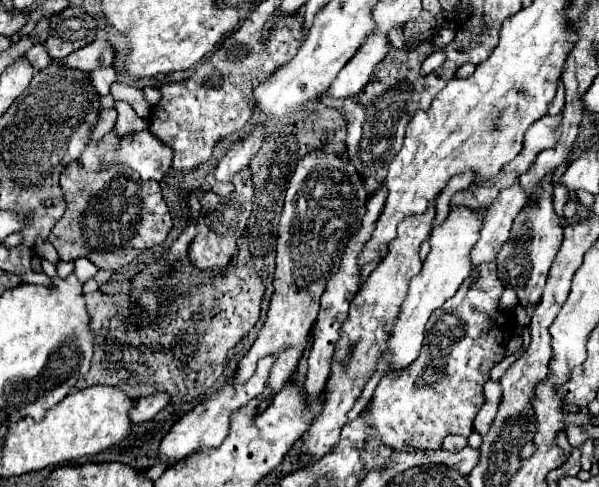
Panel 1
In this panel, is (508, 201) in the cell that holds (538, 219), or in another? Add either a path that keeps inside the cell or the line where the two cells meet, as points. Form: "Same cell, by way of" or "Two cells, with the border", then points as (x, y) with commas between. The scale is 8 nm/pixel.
Two cells, with the border (496, 263), (499, 250), (510, 238), (514, 219), (522, 209), (526, 208)

